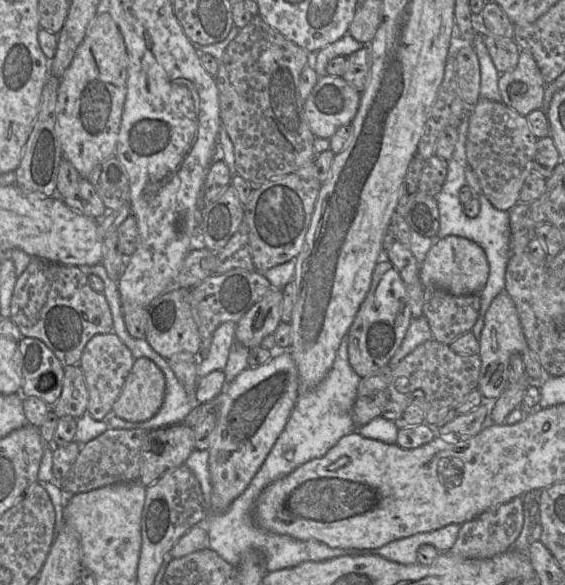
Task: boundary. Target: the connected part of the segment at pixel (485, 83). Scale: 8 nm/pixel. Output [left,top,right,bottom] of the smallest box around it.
[473,16,503,102]

